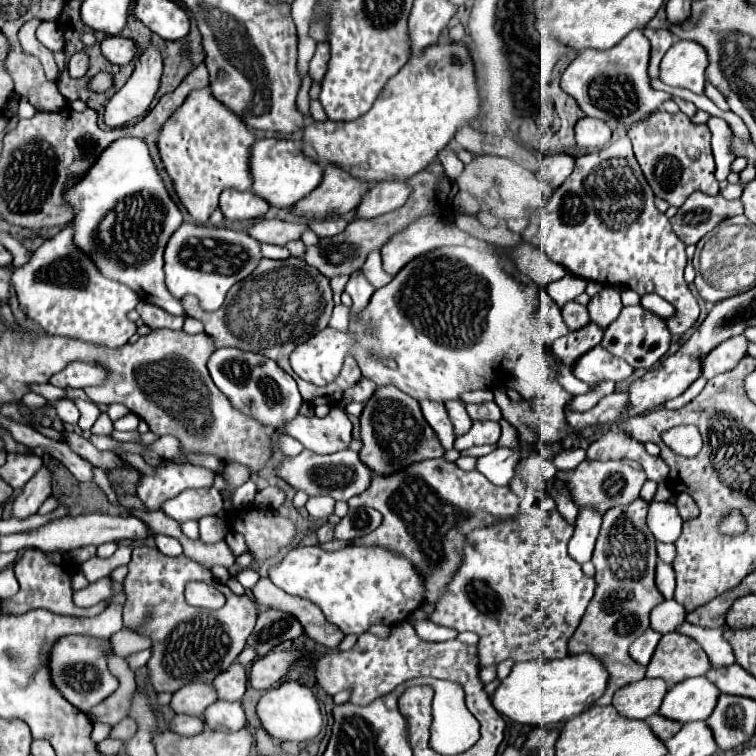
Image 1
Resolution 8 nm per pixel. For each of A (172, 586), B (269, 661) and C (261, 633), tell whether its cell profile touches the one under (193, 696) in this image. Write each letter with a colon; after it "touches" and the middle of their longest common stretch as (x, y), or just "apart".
A: touches (191, 682)
B: apart
C: apart

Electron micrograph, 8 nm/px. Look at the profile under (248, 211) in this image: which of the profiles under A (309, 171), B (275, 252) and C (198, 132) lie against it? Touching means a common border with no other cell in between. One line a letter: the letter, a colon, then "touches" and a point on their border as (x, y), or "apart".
A: touches (262, 197)
B: apart
C: touches (232, 188)

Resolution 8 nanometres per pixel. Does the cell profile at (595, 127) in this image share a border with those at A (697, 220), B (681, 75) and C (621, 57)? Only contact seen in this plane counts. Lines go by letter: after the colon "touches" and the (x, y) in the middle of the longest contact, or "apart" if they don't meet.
A: apart
B: apart
C: touches (596, 117)

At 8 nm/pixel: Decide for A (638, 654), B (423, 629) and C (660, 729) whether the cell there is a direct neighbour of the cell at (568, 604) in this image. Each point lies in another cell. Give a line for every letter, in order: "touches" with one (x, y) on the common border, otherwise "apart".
A: apart
B: touches (442, 625)
C: apart

